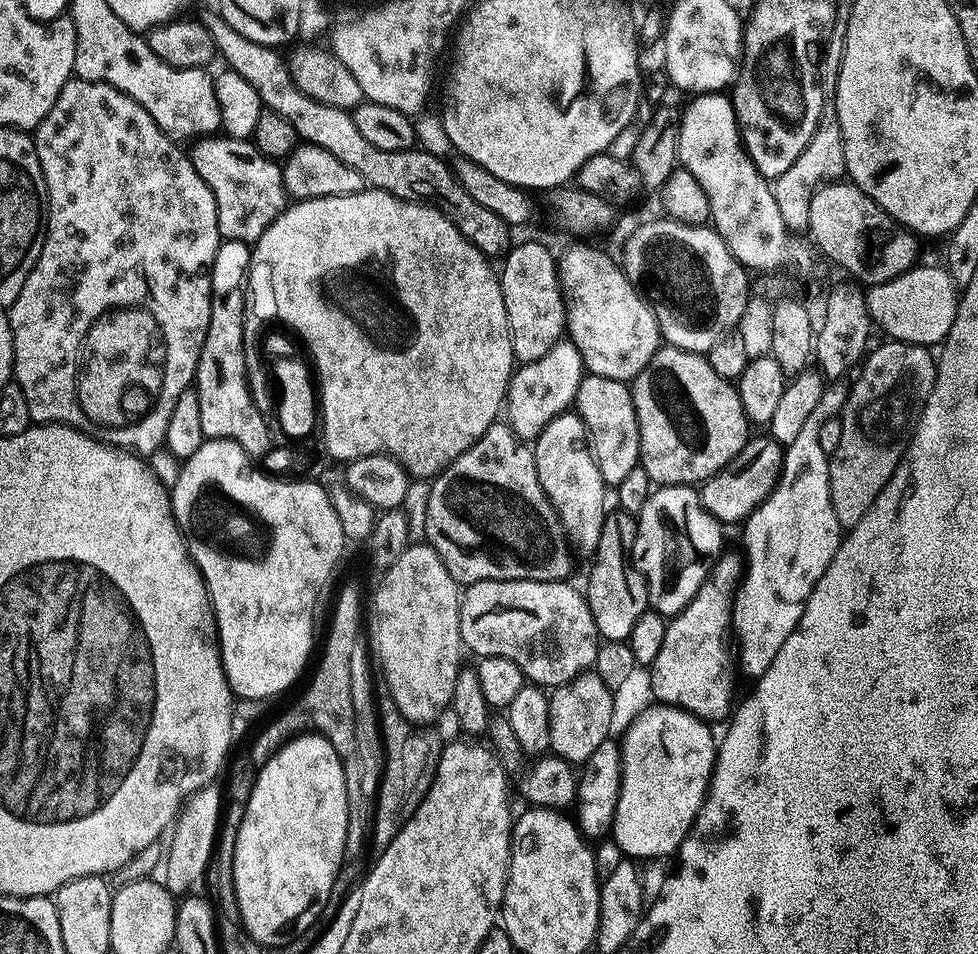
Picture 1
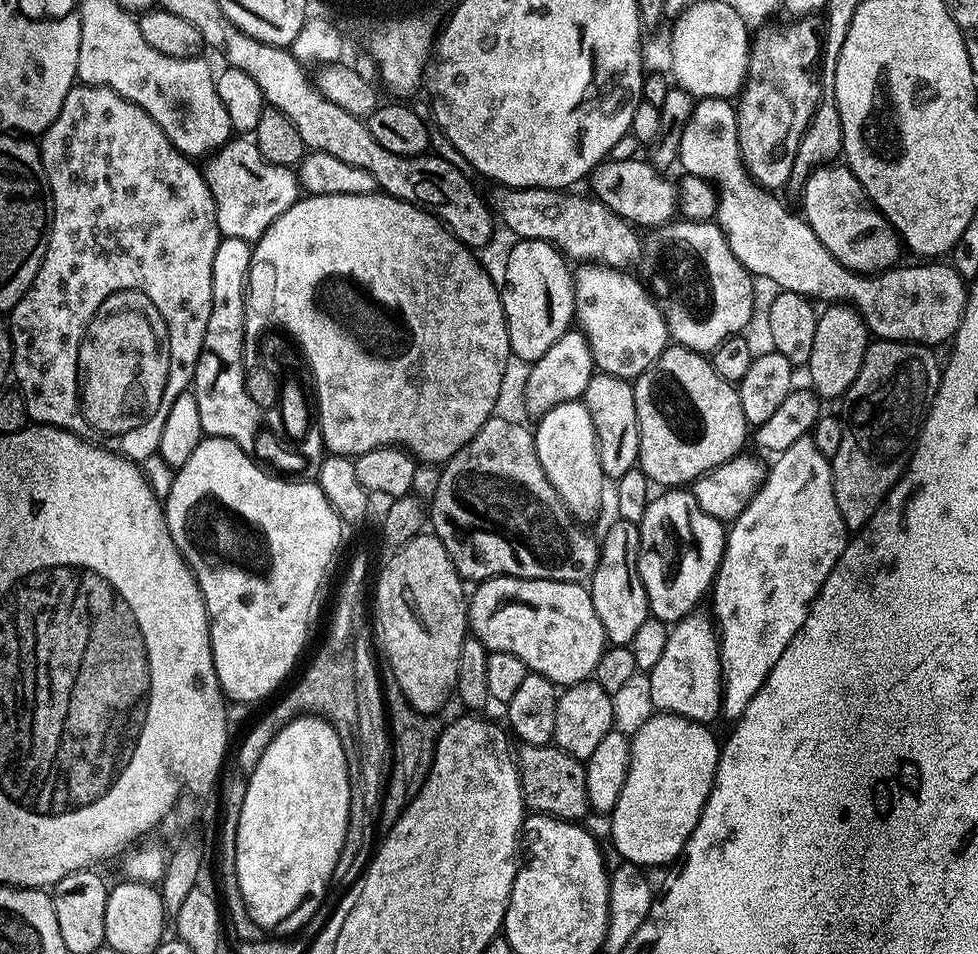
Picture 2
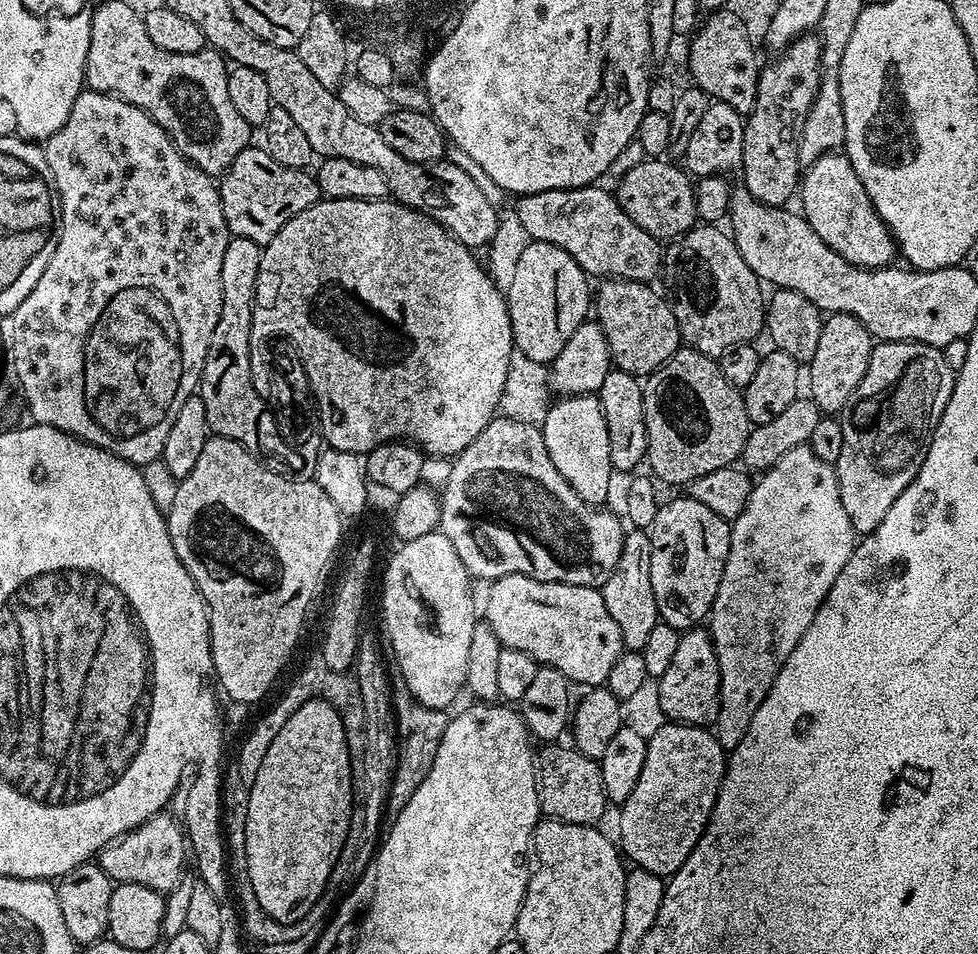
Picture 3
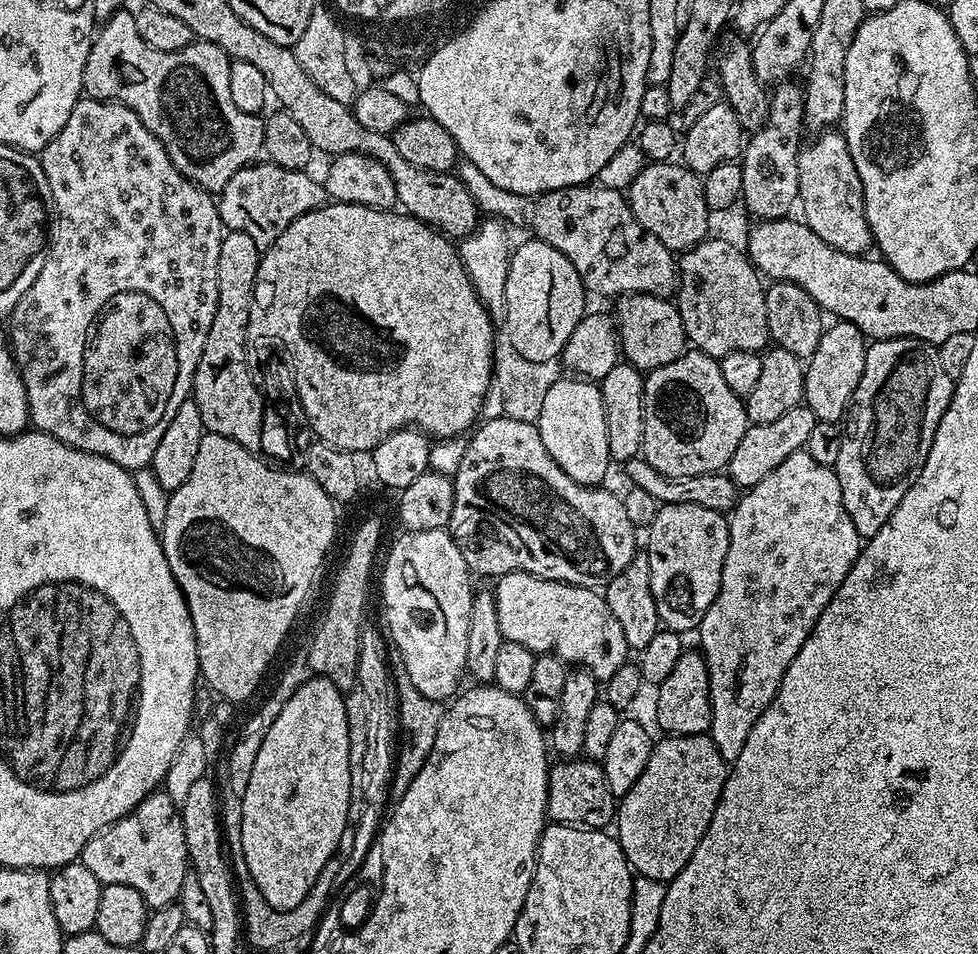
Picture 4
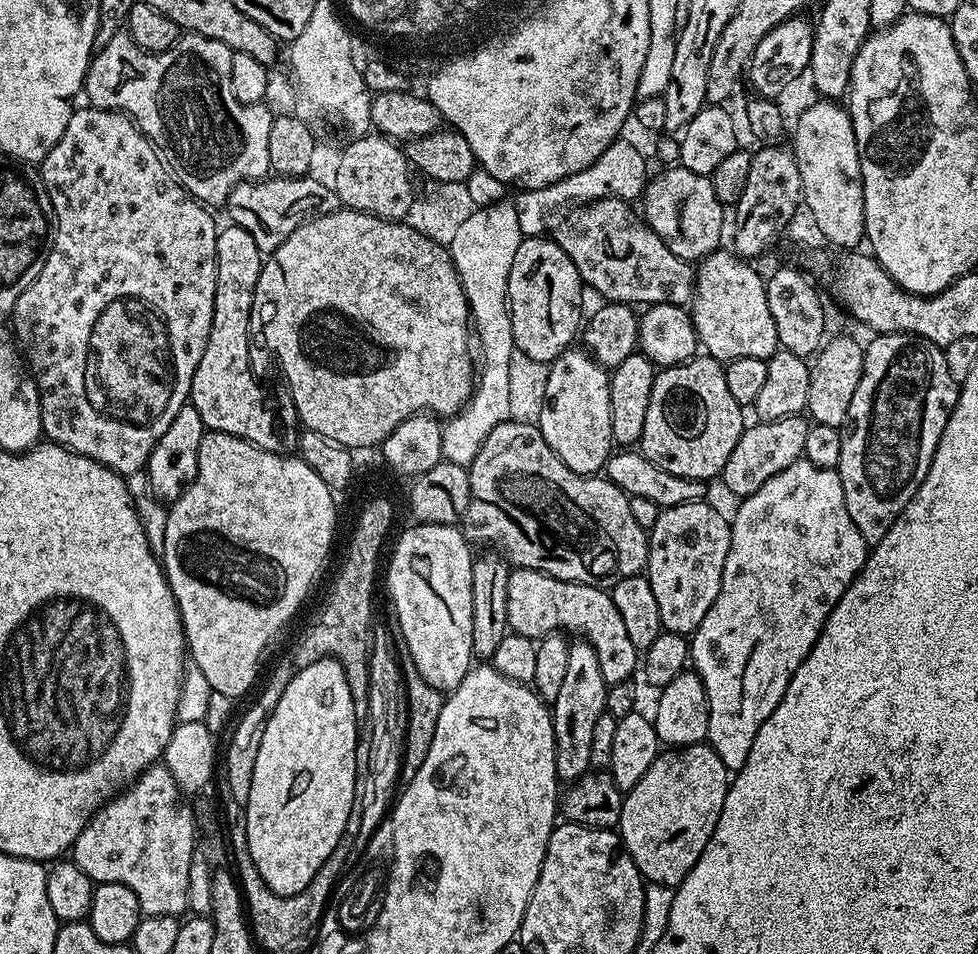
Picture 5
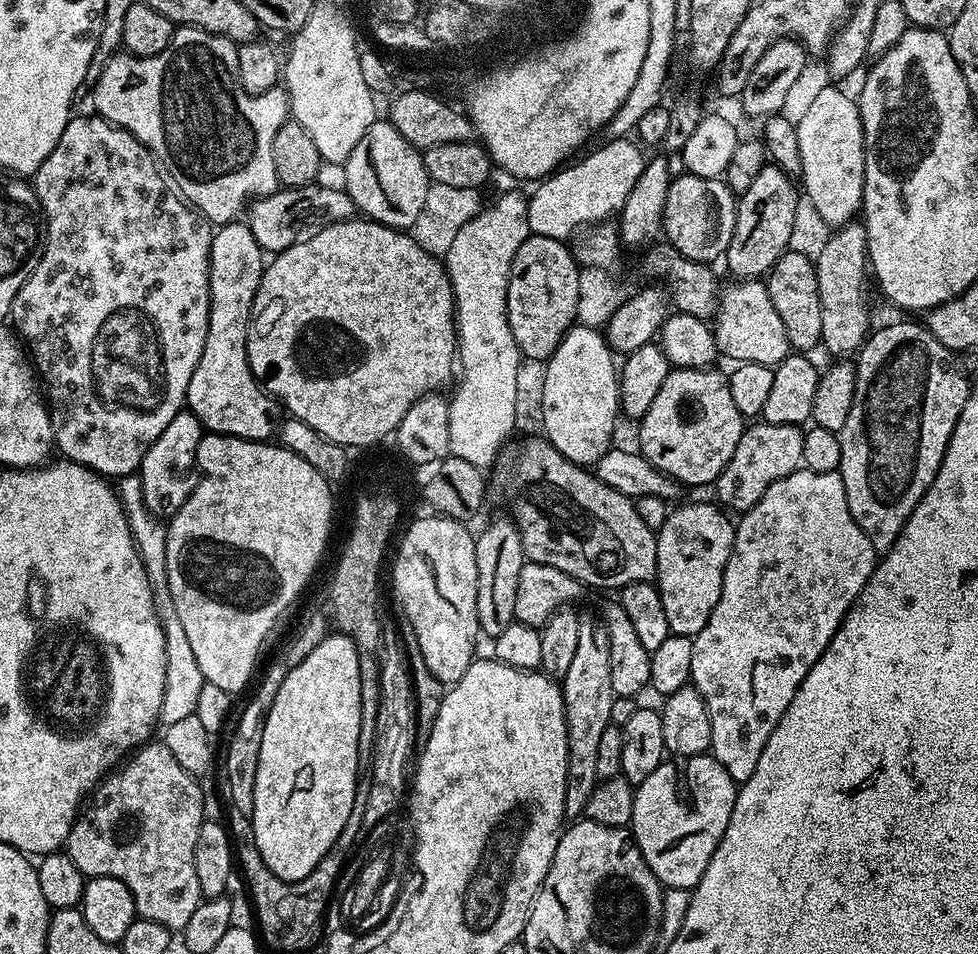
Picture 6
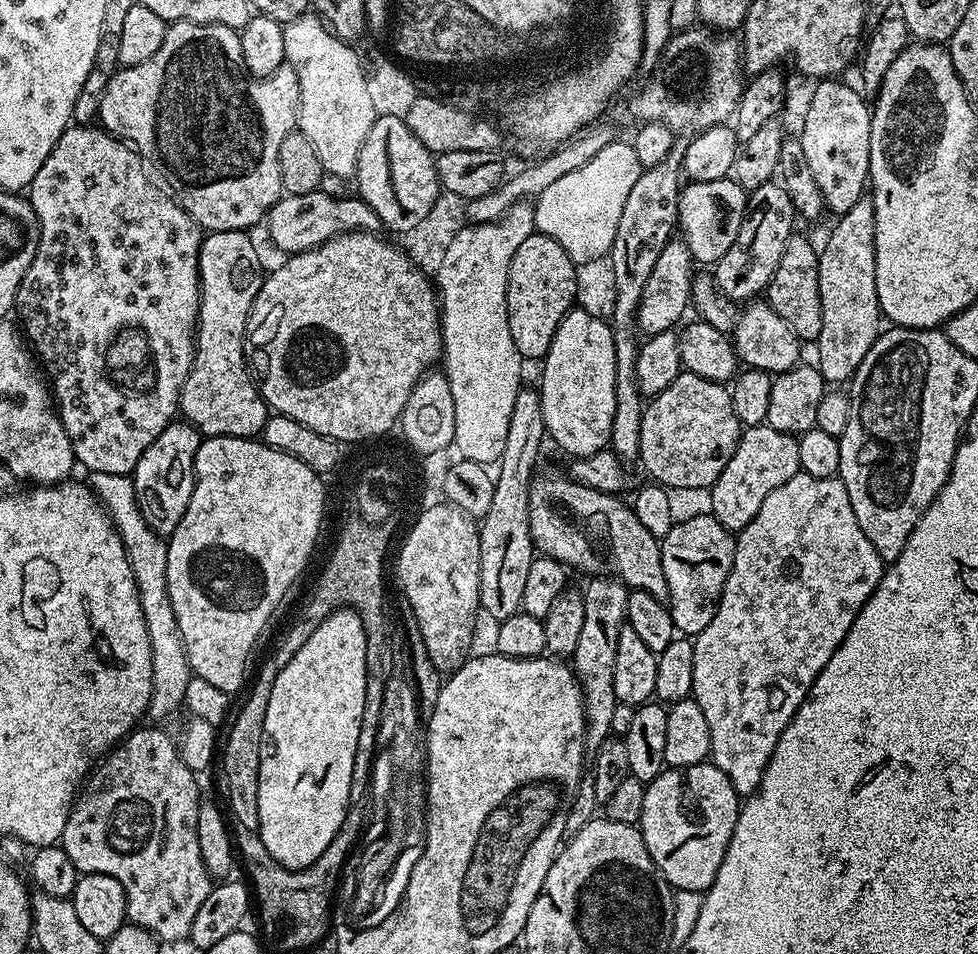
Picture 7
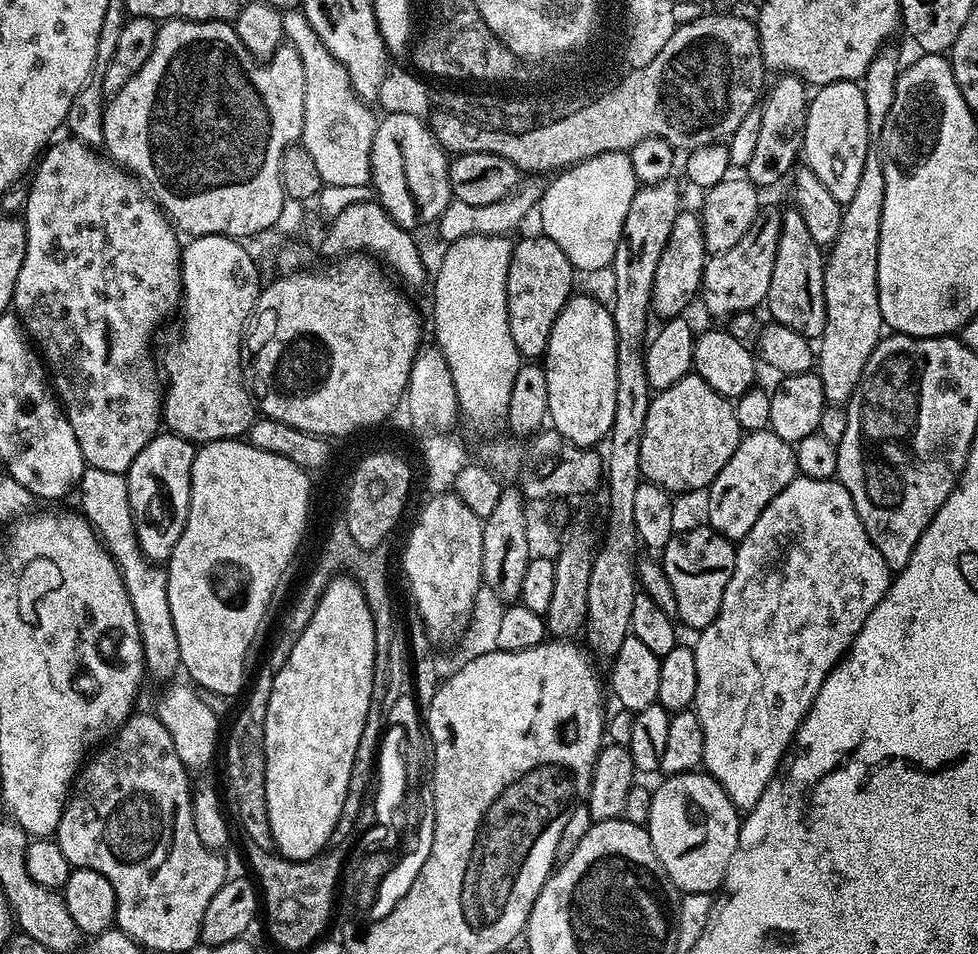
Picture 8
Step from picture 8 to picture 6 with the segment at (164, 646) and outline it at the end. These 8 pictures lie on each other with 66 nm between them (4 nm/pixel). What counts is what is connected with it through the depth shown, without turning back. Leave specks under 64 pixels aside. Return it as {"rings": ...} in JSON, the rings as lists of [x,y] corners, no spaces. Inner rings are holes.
{"rings":[[[137,473],[121,477],[116,489],[117,495],[120,497],[120,504],[123,506],[125,514],[127,514],[128,525],[131,528],[136,549],[139,550],[140,557],[143,560],[143,566],[147,572],[147,578],[155,598],[155,610],[163,628],[163,636],[166,638],[166,686],[163,688],[159,723],[162,726],[163,724],[174,726],[182,721],[185,723],[192,718],[205,679],[202,670],[198,670],[194,650],[191,649],[190,642],[187,641],[186,630],[183,629],[182,622],[179,621],[173,596],[170,594],[168,571],[166,570],[167,527],[159,517],[153,516],[146,506],[145,499],[142,498],[141,478]]]}

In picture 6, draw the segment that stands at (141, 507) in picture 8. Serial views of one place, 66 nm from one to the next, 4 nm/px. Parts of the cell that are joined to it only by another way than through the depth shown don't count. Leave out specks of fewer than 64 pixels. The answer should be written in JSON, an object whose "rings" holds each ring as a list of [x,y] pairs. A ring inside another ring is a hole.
{"rings":[[[182,410],[170,418],[170,426],[158,434],[158,438],[146,450],[138,469],[141,478],[142,498],[153,516],[171,518],[184,505],[186,498],[196,488],[198,469],[196,455],[200,439],[206,435],[199,418],[187,410]]]}

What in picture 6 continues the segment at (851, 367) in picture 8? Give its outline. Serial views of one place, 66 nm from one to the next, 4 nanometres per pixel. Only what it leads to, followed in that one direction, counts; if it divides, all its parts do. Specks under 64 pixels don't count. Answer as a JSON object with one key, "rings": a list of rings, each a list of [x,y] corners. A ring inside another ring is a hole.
{"rings":[[[863,223],[839,225],[831,233],[822,252],[814,257],[818,278],[818,298],[822,306],[822,348],[832,358],[848,358],[859,353],[870,335],[868,328],[868,300],[864,297],[864,283],[870,280],[868,235]]]}

